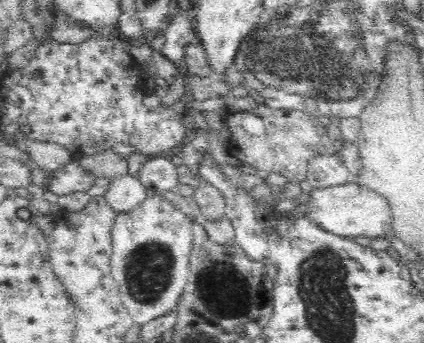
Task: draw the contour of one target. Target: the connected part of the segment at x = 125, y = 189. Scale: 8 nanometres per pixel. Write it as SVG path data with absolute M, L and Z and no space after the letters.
M126 173L123 176L114 176L110 187L106 191L106 202L116 213L132 211L147 199L147 189L141 184L138 177Z

